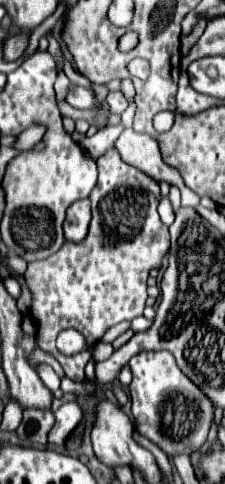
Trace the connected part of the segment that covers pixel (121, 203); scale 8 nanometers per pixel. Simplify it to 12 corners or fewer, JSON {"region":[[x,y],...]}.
{"region":[[97,160],[85,242],[31,262],[39,346],[73,382],[87,342],[143,314],[169,254],[159,182]]}

